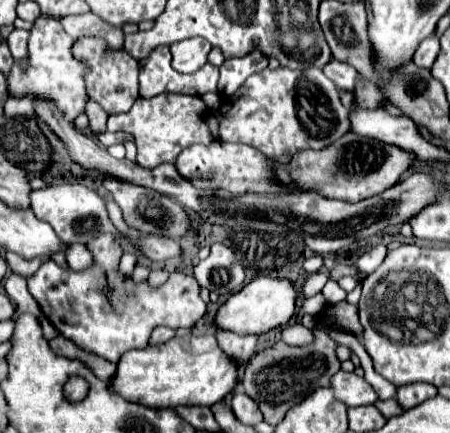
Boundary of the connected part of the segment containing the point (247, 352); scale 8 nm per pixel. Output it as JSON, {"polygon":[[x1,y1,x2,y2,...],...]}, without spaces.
{"polygon":[[219,331,217,343,223,349,223,353,237,363,239,369,243,369,247,365,247,359,257,351,255,349,255,343,257,343,255,335,241,337,241,335,233,335,229,331]]}

